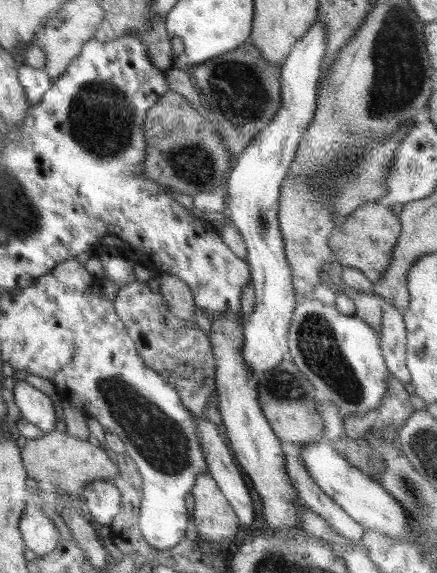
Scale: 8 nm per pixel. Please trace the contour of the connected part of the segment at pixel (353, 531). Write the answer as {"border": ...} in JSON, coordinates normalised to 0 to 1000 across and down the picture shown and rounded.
{"border":[[[668,771],[643,773],[645,792],[650,792],[650,813],[654,827],[682,859],[686,874],[714,892],[728,895],[737,904],[755,913],[764,927],[773,927],[796,948],[828,948],[833,921],[808,904],[801,904],[792,892],[773,883],[709,832],[700,812],[691,808],[682,777]]]}

